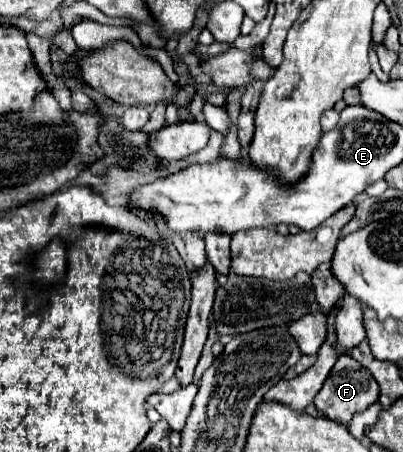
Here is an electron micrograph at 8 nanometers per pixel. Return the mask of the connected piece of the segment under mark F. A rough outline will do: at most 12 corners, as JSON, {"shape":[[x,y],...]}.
{"shape":[[350,355],[338,357],[314,403],[348,423],[380,389]]}

